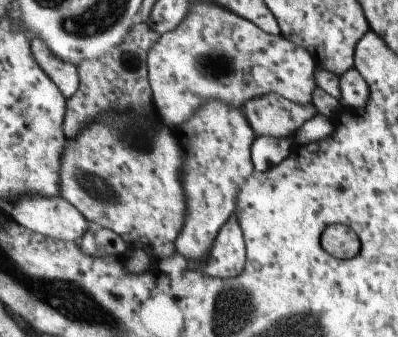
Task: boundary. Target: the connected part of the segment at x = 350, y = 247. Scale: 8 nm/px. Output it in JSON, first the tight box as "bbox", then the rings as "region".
{"bbox":[322,225,362,259],"region":[[[330,225],[322,238],[323,248],[337,259],[355,259],[362,252],[362,241],[349,226]]]}

